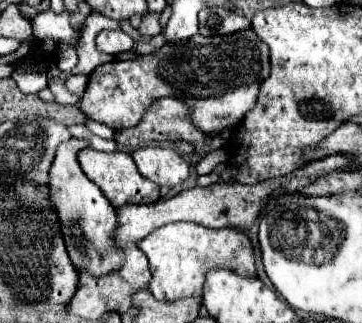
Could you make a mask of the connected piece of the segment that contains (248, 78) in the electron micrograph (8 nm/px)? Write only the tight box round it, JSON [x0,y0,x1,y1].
[75,28,269,134]

